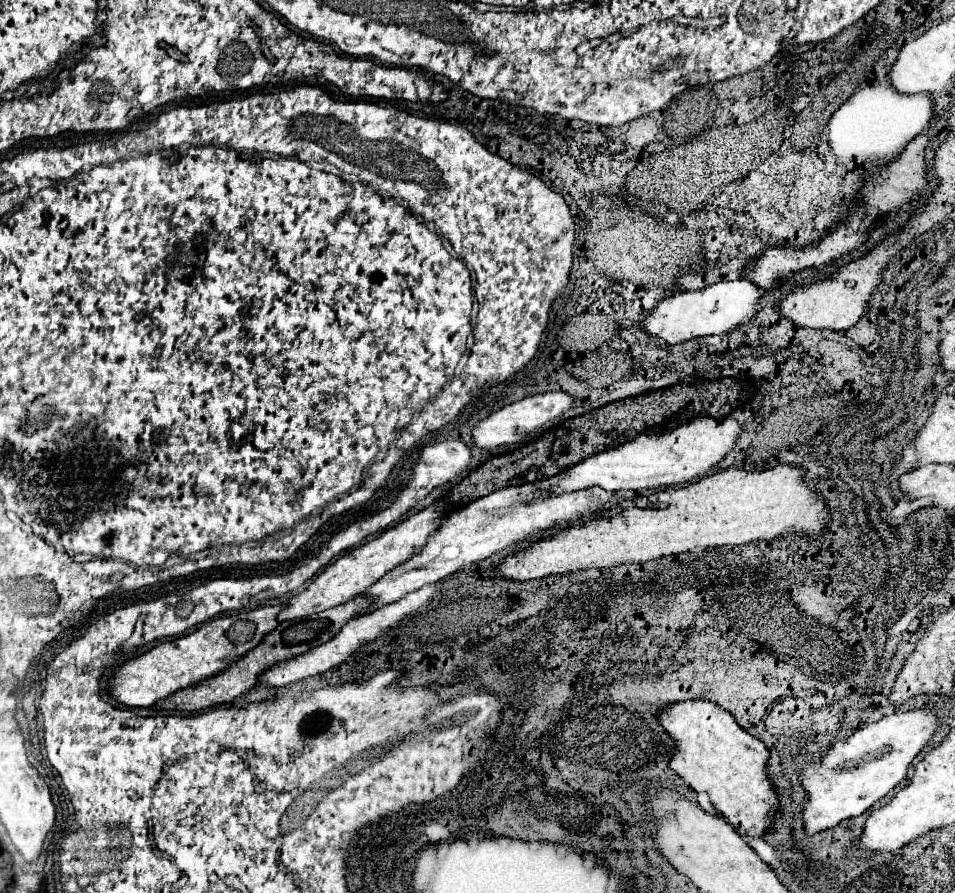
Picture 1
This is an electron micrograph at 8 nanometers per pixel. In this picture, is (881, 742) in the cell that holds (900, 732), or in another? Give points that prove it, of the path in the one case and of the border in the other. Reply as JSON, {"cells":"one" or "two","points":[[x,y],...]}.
{"cells":"one","points":[[889,732]]}

